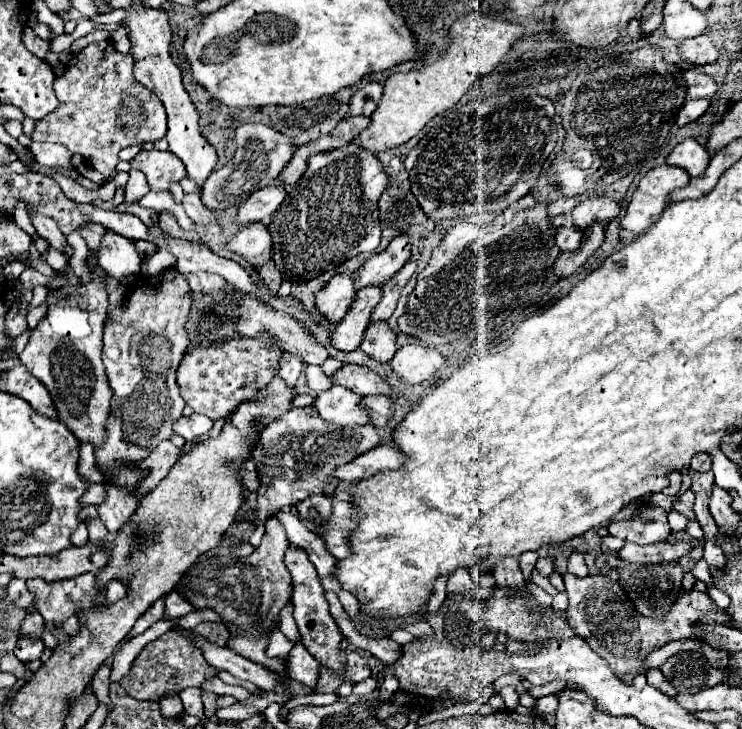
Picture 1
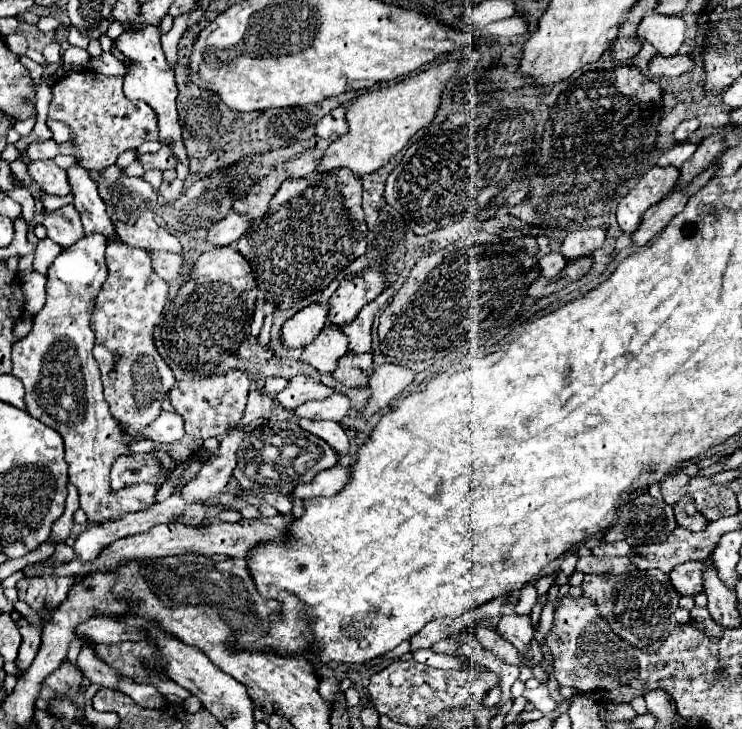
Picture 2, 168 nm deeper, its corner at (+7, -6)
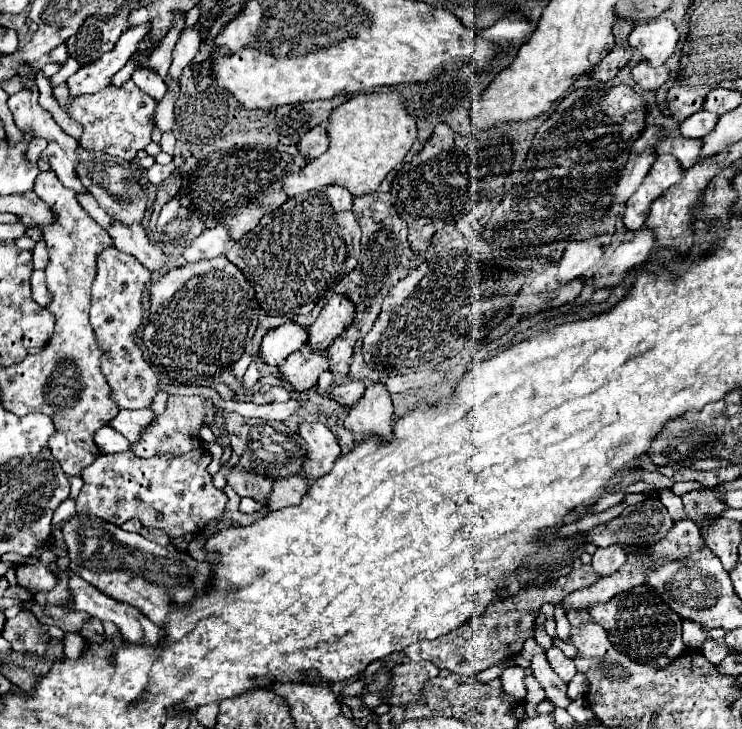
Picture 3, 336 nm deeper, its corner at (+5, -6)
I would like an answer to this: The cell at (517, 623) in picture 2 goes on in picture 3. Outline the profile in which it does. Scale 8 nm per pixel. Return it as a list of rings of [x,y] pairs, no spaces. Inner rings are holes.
[[[537,654],[533,656],[533,662],[531,662],[531,670],[533,670],[533,676],[537,678],[537,682],[541,684],[541,688],[545,690],[547,698],[559,706],[559,708],[567,708],[571,704],[569,696],[567,696],[567,682],[563,682],[549,666],[545,654]]]

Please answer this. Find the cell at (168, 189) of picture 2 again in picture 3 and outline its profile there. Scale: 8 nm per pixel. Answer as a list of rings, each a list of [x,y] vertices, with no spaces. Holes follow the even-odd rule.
[[[155,162],[155,164],[147,170],[147,180],[157,186],[157,184],[161,184],[171,172],[173,172],[173,162],[171,162],[171,164],[165,164],[165,166],[161,166],[161,164]]]

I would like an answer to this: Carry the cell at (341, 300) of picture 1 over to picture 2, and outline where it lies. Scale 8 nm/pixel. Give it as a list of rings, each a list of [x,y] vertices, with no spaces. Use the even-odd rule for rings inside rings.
[[[311,302],[283,324],[283,336],[281,336],[283,344],[289,348],[307,346],[321,332],[321,328],[327,322],[327,316],[329,316],[327,302]]]

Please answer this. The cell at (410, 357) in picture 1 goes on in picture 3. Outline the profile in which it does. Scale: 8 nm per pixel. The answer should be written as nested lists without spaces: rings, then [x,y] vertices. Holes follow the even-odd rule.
[[[369,384],[363,398],[349,410],[343,426],[351,432],[375,436],[383,442],[393,434],[393,404],[383,384]]]

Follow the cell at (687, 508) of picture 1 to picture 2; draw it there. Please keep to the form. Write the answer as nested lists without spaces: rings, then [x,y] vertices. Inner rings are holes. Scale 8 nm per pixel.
[[[687,494],[675,504],[675,520],[677,520],[677,526],[687,528],[691,532],[701,532],[705,530],[705,524],[707,524],[707,520],[697,512],[695,500],[691,494]]]

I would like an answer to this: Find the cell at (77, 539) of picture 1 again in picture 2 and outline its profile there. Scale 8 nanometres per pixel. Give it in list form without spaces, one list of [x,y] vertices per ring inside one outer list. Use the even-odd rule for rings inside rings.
[[[65,543],[58,544],[55,552],[46,560],[55,563],[69,562],[74,558],[74,550],[72,547],[67,546]]]

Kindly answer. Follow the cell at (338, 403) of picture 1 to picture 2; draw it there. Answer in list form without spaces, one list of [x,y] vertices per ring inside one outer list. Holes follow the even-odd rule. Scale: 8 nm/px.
[[[301,418],[299,426],[303,430],[309,430],[311,434],[317,434],[319,438],[323,438],[325,442],[329,442],[339,458],[345,458],[349,452],[349,438],[345,428],[339,422],[331,422],[331,420],[309,420],[309,418]]]

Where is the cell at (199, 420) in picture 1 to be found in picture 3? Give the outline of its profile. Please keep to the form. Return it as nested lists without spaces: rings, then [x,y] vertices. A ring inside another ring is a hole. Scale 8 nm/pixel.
[[[149,408],[147,410],[119,410],[119,414],[109,422],[109,426],[117,430],[119,434],[123,434],[133,444],[139,440],[143,428],[151,424],[153,418],[155,414]]]

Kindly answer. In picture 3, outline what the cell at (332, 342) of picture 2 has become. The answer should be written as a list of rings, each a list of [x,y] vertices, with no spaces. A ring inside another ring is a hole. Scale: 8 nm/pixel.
[[[309,348],[293,352],[281,366],[281,380],[293,390],[293,392],[305,392],[317,384],[317,378],[321,372],[329,368],[329,360],[325,350],[313,352]]]

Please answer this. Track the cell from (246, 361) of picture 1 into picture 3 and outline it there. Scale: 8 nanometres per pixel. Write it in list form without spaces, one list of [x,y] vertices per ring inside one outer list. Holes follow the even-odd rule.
[[[169,396],[165,412],[155,416],[155,422],[151,422],[151,426],[147,426],[147,430],[143,430],[143,436],[139,438],[139,442],[131,444],[131,452],[141,458],[153,458],[155,454],[181,456],[193,448],[199,448],[201,446],[201,440],[197,436],[199,428],[211,426],[213,418],[215,418],[213,410],[209,406],[205,406],[205,402],[207,402],[207,398],[203,398],[203,396]]]

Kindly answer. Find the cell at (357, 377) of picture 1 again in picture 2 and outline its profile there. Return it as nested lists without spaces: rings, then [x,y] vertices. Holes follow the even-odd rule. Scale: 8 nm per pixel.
[[[299,374],[299,376],[291,378],[291,384],[283,392],[279,392],[275,396],[275,400],[287,408],[297,408],[309,400],[323,400],[323,398],[329,398],[333,394],[339,394],[339,392],[313,380],[313,378]]]

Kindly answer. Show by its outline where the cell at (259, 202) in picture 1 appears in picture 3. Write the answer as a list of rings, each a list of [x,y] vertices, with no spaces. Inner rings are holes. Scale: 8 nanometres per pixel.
[[[215,226],[211,230],[203,230],[199,234],[199,238],[195,238],[191,242],[191,246],[185,248],[185,252],[181,254],[181,262],[183,264],[193,264],[205,258],[215,258],[221,256],[223,250],[229,246],[229,232],[223,226]]]

